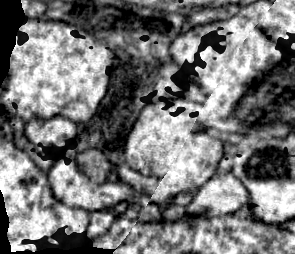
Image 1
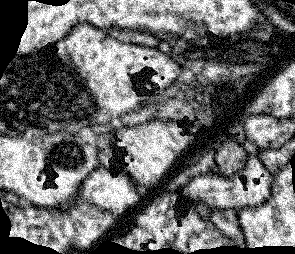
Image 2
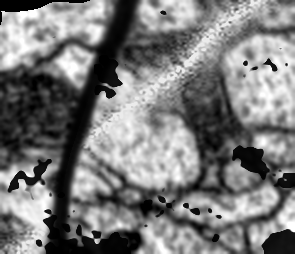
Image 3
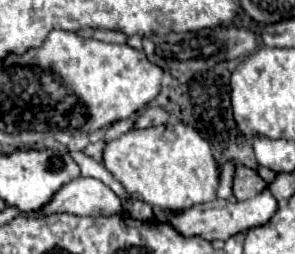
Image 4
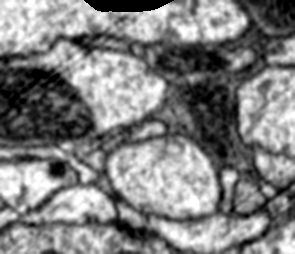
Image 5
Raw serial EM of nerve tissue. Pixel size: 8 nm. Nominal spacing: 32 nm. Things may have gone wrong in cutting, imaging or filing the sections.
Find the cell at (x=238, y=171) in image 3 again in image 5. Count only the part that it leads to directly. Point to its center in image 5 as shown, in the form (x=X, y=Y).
(x=247, y=197)

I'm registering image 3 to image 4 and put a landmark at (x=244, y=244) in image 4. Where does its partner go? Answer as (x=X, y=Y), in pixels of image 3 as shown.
(x=245, y=234)

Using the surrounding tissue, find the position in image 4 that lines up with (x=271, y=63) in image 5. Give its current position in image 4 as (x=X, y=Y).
(x=266, y=47)

